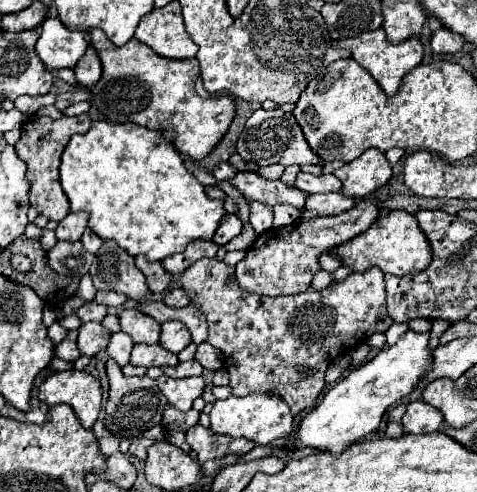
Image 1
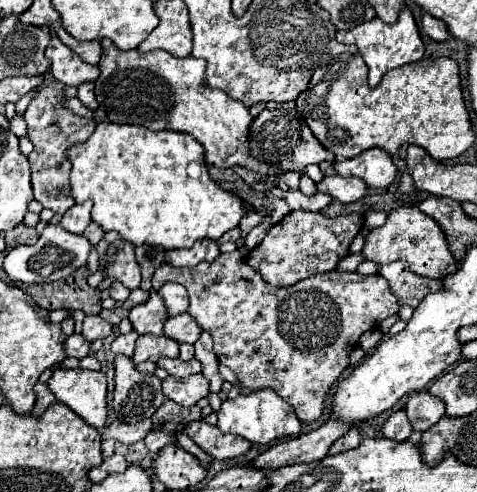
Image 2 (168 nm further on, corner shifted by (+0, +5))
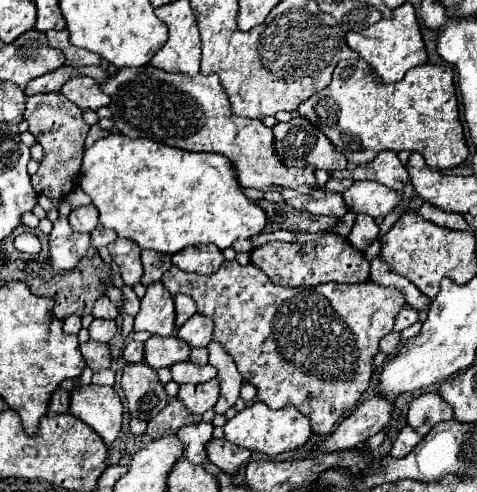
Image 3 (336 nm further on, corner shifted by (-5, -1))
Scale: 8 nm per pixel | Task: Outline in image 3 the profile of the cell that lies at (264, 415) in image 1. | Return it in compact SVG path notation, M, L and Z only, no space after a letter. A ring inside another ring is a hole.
M255 401L251 405L247 405L243 411L235 413L233 419L229 419L225 423L225 439L251 449L251 451L259 451L259 453L267 453L267 455L279 455L291 449L297 449L301 445L305 445L305 441L311 435L311 425L309 419L303 417L295 407L283 407L283 409L269 409L263 401Z

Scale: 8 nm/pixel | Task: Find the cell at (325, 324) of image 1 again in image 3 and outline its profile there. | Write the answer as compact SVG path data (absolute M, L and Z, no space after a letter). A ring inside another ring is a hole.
M225 261L213 275L185 273L171 267L161 279L163 287L171 295L187 293L197 303L197 313L213 319L213 339L225 347L233 357L245 383L257 389L257 399L267 403L271 409L283 409L293 405L305 417L309 417L313 433L327 435L333 431L339 417L351 409L361 393L367 389L373 373L373 355L379 351L379 339L391 333L393 319L407 301L395 287L379 287L375 283L323 283L319 287L291 289L273 285L271 279L253 263L239 265L237 261Z

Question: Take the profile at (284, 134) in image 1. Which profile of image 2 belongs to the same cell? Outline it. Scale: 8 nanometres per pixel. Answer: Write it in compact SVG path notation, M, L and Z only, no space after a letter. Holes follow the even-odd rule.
M278 107L274 111L264 109L250 127L250 153L262 163L276 165L282 171L304 171L306 165L330 161L334 163L334 155L322 147L322 143L314 137L306 121L296 113L296 109Z

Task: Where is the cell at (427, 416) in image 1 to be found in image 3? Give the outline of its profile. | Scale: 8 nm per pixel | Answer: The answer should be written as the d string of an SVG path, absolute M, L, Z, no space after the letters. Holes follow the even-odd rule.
M423 393L421 397L415 397L409 405L407 421L409 425L425 437L433 425L441 421L451 421L453 419L453 409L447 401L443 401L437 393Z

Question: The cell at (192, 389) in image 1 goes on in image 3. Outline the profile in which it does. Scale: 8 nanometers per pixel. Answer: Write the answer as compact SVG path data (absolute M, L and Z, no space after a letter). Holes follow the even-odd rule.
M211 379L201 385L181 385L177 399L197 415L203 415L207 409L213 409L215 401L219 397L219 381Z

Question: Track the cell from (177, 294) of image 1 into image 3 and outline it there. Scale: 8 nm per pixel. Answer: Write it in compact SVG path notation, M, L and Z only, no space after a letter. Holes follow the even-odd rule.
M177 295L175 297L175 313L177 313L175 323L177 323L177 327L181 327L195 311L197 311L195 301L189 295Z

